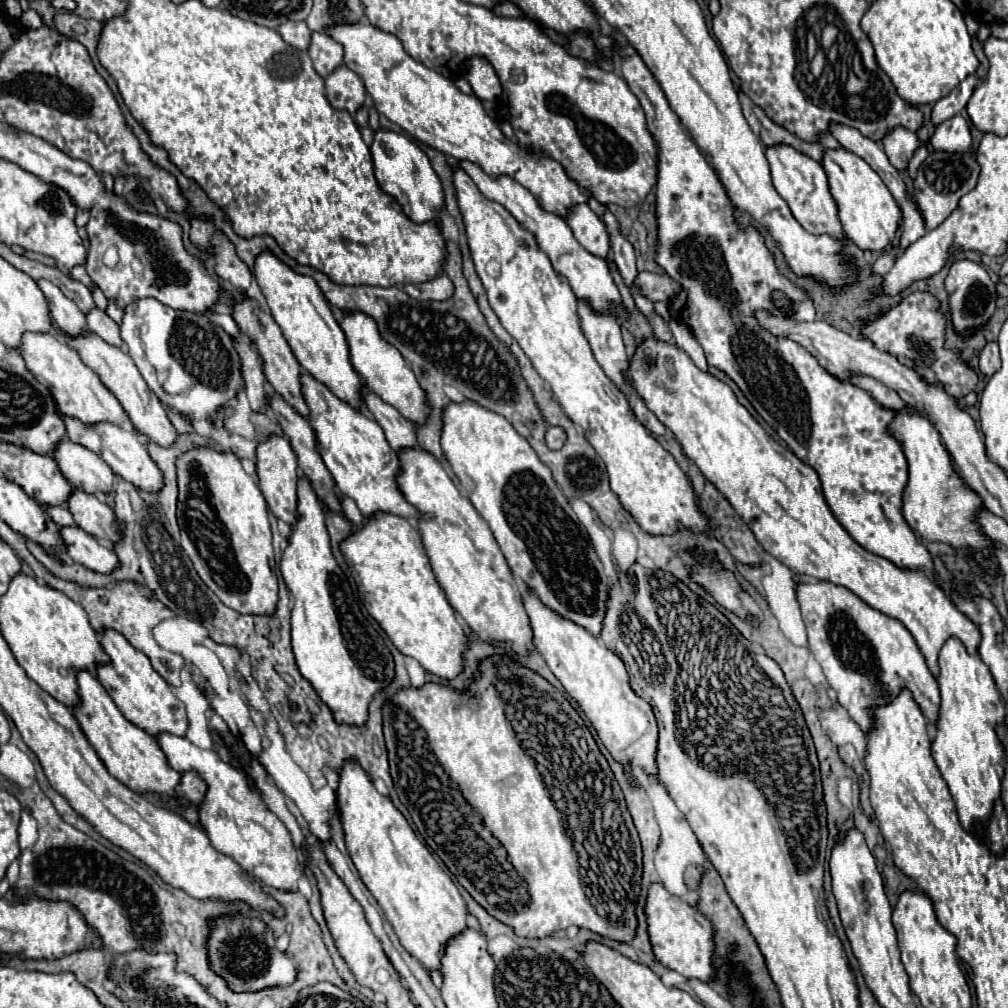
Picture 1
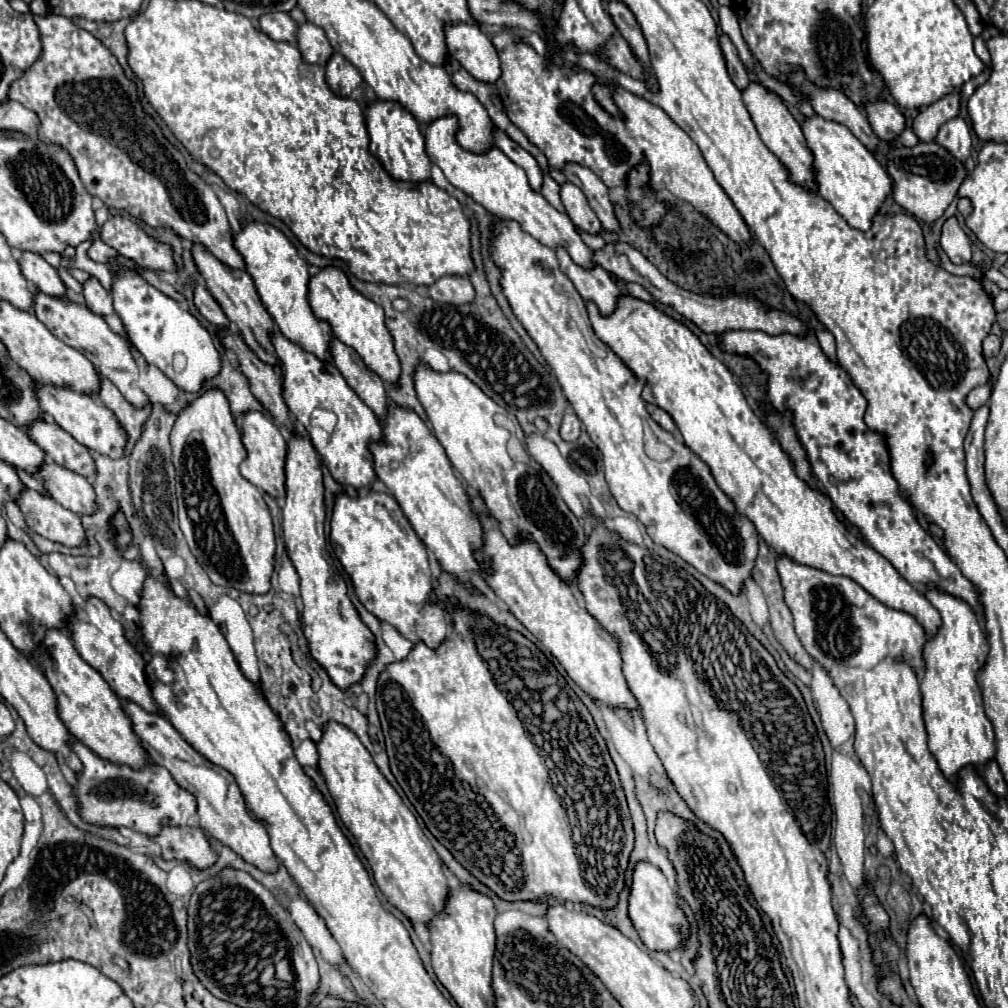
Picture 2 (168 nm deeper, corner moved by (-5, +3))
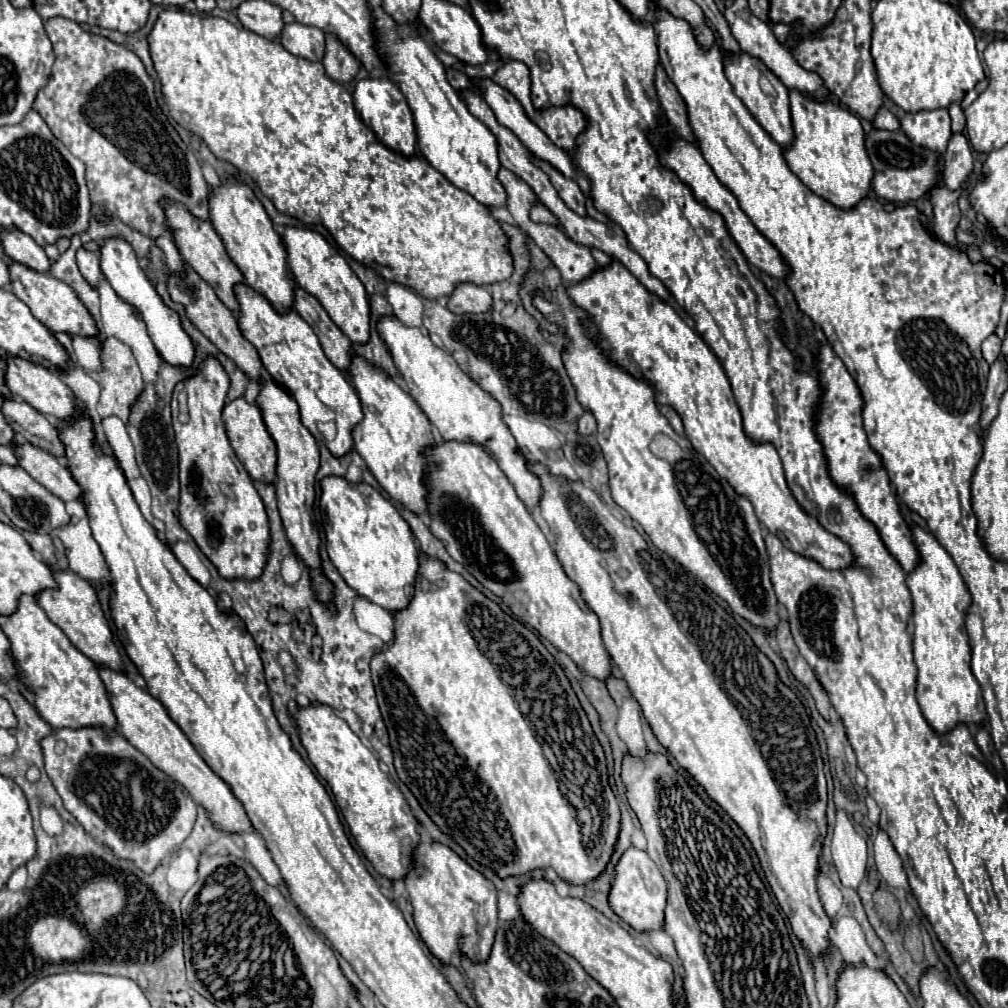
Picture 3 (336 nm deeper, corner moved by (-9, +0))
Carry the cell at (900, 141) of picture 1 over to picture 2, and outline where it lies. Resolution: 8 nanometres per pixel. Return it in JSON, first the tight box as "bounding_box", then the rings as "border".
{"bounding_box":[866,100,906,144],"border":[[[886,100],[876,102],[876,106],[866,106],[866,116],[874,134],[890,144],[896,142],[906,128],[906,118],[902,116],[902,112]]]}

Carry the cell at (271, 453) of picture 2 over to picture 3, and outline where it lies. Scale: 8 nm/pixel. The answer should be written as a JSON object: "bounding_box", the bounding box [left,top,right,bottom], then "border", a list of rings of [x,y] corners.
{"bounding_box":[222,397,276,483],"border":[[[238,397],[224,405],[222,421],[224,421],[232,449],[236,451],[236,457],[244,463],[250,477],[256,481],[262,481],[262,483],[272,483],[276,479],[276,473],[274,473],[276,471],[276,445],[266,431],[260,409],[252,403],[248,403],[244,397]]]}

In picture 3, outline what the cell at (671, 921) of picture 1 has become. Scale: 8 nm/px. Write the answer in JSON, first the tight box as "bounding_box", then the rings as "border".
{"bounding_box":[608,847,666,931],"border":[[[628,847],[620,861],[614,867],[614,879],[608,893],[608,905],[612,911],[636,931],[662,929],[664,927],[664,905],[666,905],[666,885],[662,873],[656,869],[656,863],[648,857],[646,851]]]}

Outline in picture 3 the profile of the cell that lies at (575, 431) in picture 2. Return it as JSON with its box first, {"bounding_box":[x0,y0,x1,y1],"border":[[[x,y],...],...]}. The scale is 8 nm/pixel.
{"bounding_box":[578,411,596,435],"border":[[[586,411],[586,413],[580,417],[580,421],[578,421],[578,431],[580,431],[582,435],[592,435],[592,433],[596,433],[596,419],[594,419],[594,415],[592,415],[590,411]]]}

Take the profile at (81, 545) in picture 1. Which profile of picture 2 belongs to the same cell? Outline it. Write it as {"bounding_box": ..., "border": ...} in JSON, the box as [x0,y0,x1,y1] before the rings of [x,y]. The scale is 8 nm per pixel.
{"bounding_box":[18,488,88,548],"border":[[[26,488],[18,500],[18,506],[26,514],[30,532],[36,532],[52,542],[60,542],[68,548],[88,544],[80,516],[66,510],[52,498]]]}

